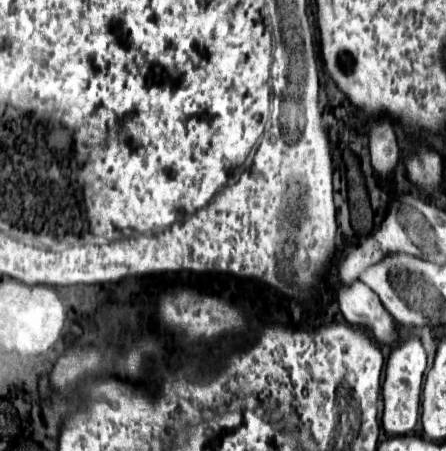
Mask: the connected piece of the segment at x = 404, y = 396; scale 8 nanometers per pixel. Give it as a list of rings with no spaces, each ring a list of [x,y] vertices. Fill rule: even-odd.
[[[410,335],[406,343],[400,343],[390,353],[386,363],[386,377],[382,385],[382,427],[388,435],[404,435],[414,429],[420,417],[420,395],[422,395],[422,377],[426,371],[426,351],[416,335]]]

